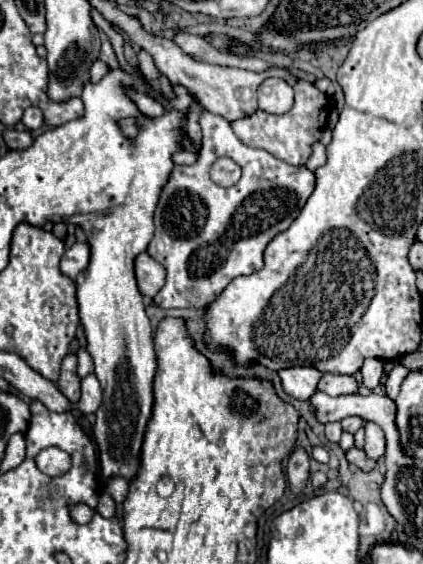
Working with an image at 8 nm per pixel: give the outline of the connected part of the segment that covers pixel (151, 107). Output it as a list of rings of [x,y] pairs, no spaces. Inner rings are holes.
[[[127,87],[127,95],[129,95],[129,99],[145,113],[145,115],[153,115],[153,117],[161,117],[163,113],[165,113],[165,109],[155,101],[155,99],[151,99],[151,97],[147,97],[145,93],[141,93],[141,91],[137,91],[135,87]]]

